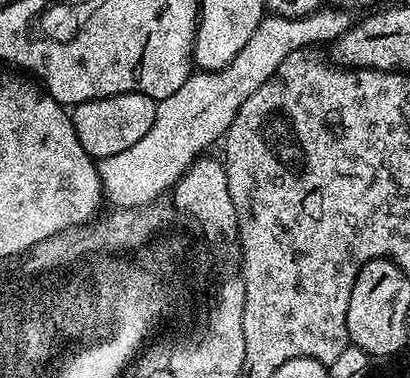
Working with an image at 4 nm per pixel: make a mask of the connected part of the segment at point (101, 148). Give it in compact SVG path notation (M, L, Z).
M121 93L104 99L94 99L74 104L70 112L71 124L81 141L81 149L98 161L132 148L149 129L155 120L156 100L141 93Z

